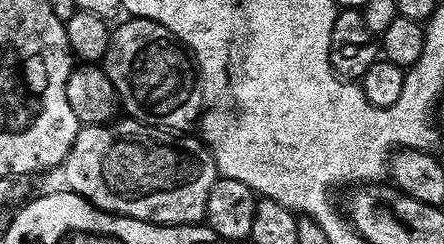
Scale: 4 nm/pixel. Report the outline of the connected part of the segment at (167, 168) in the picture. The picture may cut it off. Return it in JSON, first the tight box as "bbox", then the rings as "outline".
{"bbox":[62,119,217,225],"outline":[[[113,119],[103,125],[85,125],[81,128],[80,133],[74,139],[74,143],[70,147],[70,151],[66,155],[62,166],[64,172],[64,181],[71,192],[78,194],[80,197],[86,198],[92,205],[106,210],[107,213],[119,213],[122,217],[133,217],[139,221],[149,221],[155,225],[198,225],[204,221],[206,215],[206,199],[210,187],[214,187],[217,179],[216,164],[212,158],[212,153],[208,150],[208,146],[203,140],[196,141],[192,135],[173,135],[169,130],[157,129],[154,125],[144,125],[141,121],[131,119]]]}

